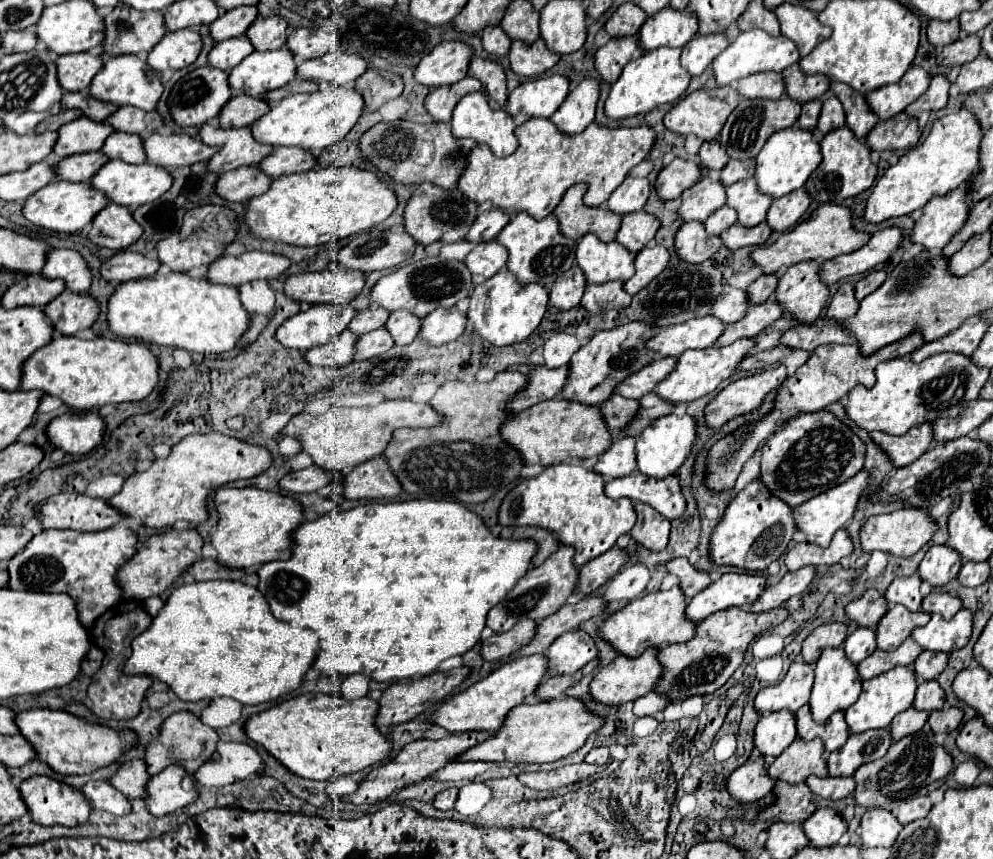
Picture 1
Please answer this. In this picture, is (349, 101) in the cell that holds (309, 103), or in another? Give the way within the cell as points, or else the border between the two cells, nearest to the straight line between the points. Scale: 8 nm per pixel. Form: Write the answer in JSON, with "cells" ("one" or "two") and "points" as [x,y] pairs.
{"cells":"one","points":[[344,97]]}

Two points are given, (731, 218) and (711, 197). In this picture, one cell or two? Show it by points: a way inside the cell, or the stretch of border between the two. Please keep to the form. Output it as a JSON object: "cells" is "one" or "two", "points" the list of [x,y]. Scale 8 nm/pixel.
{"cells":"two","points":[[704,223],[715,210],[726,205]]}

